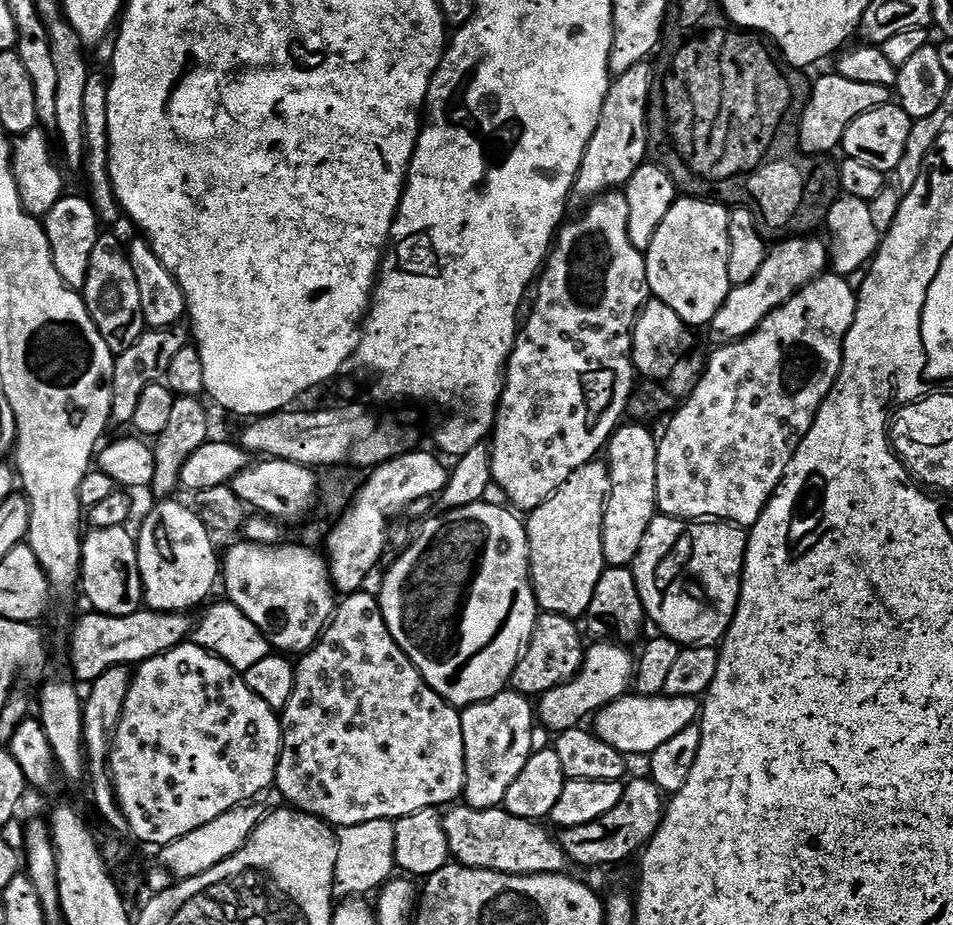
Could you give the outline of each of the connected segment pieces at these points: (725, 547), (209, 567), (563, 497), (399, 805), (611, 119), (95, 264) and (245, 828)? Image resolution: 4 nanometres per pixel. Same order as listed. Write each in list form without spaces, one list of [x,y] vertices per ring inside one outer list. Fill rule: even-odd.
[[[657,515],[646,530],[642,550],[638,550],[632,573],[642,598],[645,617],[657,624],[659,631],[681,646],[716,646],[728,633],[740,601],[740,582],[744,575],[744,555],[748,549],[748,532],[727,522],[675,520]]]
[[[168,498],[163,502],[157,503],[160,504],[156,509],[153,510],[152,513],[149,514],[148,517],[144,520],[144,525],[141,526],[140,532],[138,531],[138,539],[136,542],[136,549],[138,550],[138,566],[140,567],[140,573],[142,574],[142,582],[144,583],[144,603],[147,605],[151,611],[154,612],[182,612],[187,613],[188,608],[192,608],[195,604],[200,604],[204,599],[207,598],[208,595],[212,592],[212,587],[217,587],[218,581],[222,576],[222,560],[218,555],[216,556],[216,544],[214,541],[213,533],[208,530],[206,525],[203,524],[203,519],[200,517],[199,511],[187,508],[184,504],[179,504],[179,499],[176,498]]]
[[[597,458],[586,466],[578,466],[562,486],[542,506],[530,513],[526,520],[528,530],[528,557],[532,571],[532,589],[541,613],[553,612],[573,618],[585,615],[594,598],[594,586],[598,586],[598,578],[602,578],[606,567],[604,562],[604,543],[602,542],[602,526],[604,525],[604,507],[612,489],[608,465]]]
[[[368,590],[347,593],[337,603],[336,612],[328,629],[320,636],[309,652],[299,657],[296,664],[296,685],[294,694],[290,694],[290,702],[280,716],[282,735],[280,738],[280,757],[276,767],[275,791],[280,791],[285,796],[287,803],[302,812],[311,812],[320,820],[335,826],[337,829],[358,826],[360,823],[377,821],[378,819],[401,820],[403,816],[418,814],[418,810],[427,808],[443,809],[444,804],[452,806],[463,797],[464,783],[466,782],[466,762],[464,761],[464,743],[462,742],[462,722],[460,712],[453,708],[448,701],[441,698],[431,686],[422,678],[422,674],[410,662],[410,658],[394,642],[390,630],[386,626],[386,618],[380,609],[379,599],[372,596]]]
[[[645,62],[636,64],[609,83],[600,121],[586,146],[582,166],[576,175],[575,199],[591,202],[606,192],[623,189],[630,178],[634,178],[634,170],[646,163],[653,77],[653,65]]]
[[[101,234],[96,239],[82,295],[90,310],[90,318],[94,318],[94,326],[98,326],[102,338],[106,338],[106,346],[110,346],[113,356],[121,356],[130,350],[130,346],[134,346],[134,342],[138,342],[146,330],[142,297],[138,295],[138,278],[134,278],[134,266],[130,266],[125,245],[120,245],[118,237]]]
[[[252,802],[247,806],[232,808],[226,814],[214,818],[214,822],[206,822],[206,826],[198,826],[198,830],[190,830],[182,838],[163,845],[159,849],[159,863],[170,872],[177,881],[189,880],[198,874],[206,874],[206,870],[214,870],[226,858],[238,854],[242,846],[252,836],[252,831],[259,826],[262,819],[259,803]]]

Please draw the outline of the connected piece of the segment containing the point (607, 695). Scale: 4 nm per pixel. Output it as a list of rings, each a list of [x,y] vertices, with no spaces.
[[[600,642],[584,653],[584,666],[580,673],[562,686],[543,693],[538,700],[538,720],[552,734],[579,729],[584,719],[595,717],[601,708],[625,695],[634,684],[634,656],[627,647],[616,642]]]

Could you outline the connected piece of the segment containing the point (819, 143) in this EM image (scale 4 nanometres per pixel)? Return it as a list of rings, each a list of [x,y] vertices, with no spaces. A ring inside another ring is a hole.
[[[835,74],[824,76],[813,83],[810,88],[810,99],[800,115],[800,146],[809,156],[824,156],[841,147],[844,143],[846,126],[858,118],[858,114],[866,114],[879,104],[887,104],[890,100],[889,89],[880,85],[867,85],[854,82],[850,78],[842,78]]]

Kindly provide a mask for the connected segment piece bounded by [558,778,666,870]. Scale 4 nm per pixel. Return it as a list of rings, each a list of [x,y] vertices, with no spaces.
[[[651,778],[631,780],[624,784],[622,802],[618,802],[618,806],[610,810],[610,814],[602,814],[602,818],[586,822],[586,826],[566,828],[559,833],[562,850],[573,865],[581,864],[584,870],[604,868],[608,864],[620,864],[632,855],[635,857],[648,847],[664,817],[666,796]]]

